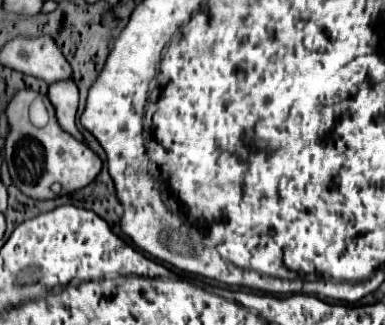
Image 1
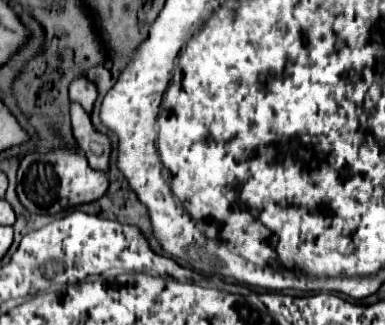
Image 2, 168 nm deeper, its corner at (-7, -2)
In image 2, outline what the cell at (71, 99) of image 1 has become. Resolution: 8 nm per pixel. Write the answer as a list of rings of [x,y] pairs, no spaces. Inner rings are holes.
[[[72,102],[72,108],[70,108],[70,116],[72,116],[74,138],[80,146],[80,150],[84,152],[84,156],[88,158],[88,164],[94,170],[108,172],[110,152],[112,152],[110,138],[106,134],[98,132],[94,128],[94,124],[90,122],[90,116],[84,110],[80,110],[80,106],[74,104],[74,102]]]

